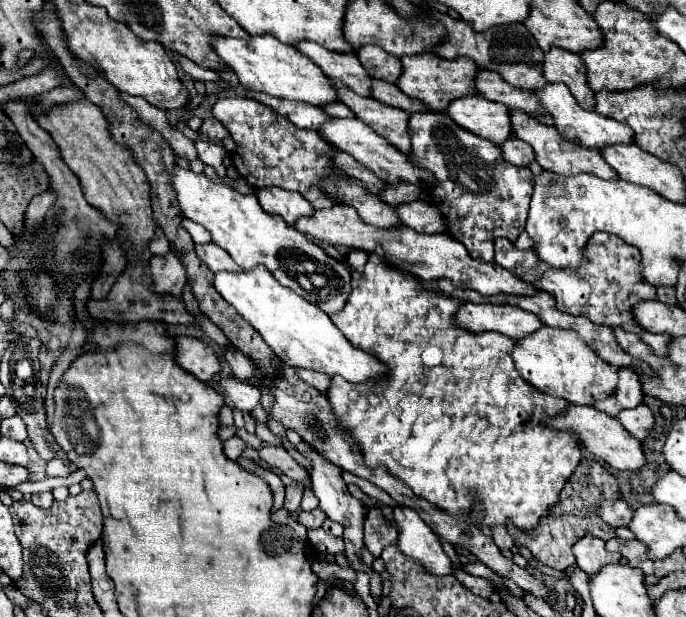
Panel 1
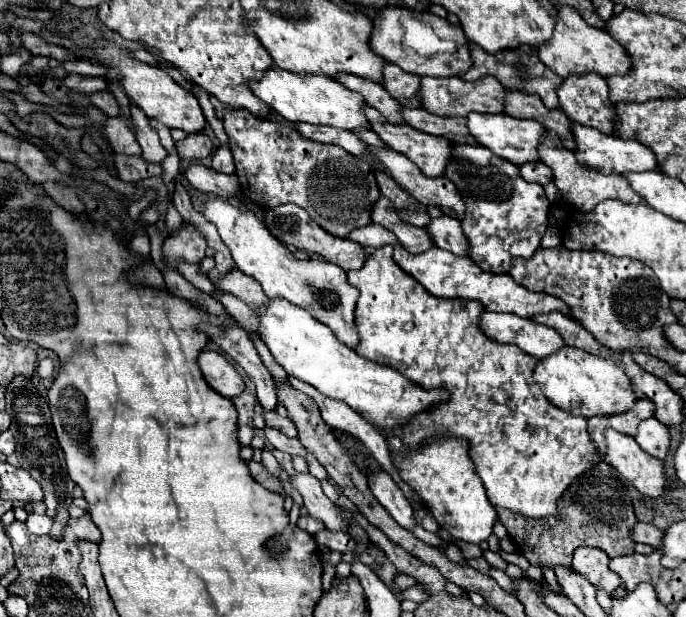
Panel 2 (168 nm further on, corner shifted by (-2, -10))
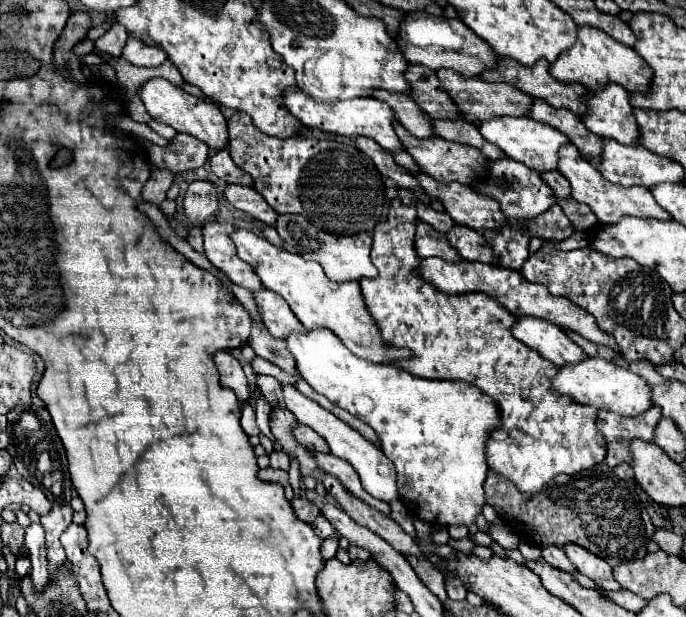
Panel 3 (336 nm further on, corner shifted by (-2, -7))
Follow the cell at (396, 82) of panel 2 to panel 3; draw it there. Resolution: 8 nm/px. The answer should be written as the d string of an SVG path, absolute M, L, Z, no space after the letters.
M411 64L405 72L405 78L411 84L411 98L433 120L435 118L461 120L457 118L457 106L453 106L453 100L449 100L449 94L445 92L445 88L441 88L441 82L437 80L435 70Z

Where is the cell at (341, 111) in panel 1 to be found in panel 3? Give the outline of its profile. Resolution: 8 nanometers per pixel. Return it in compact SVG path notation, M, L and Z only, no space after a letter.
M399 152L399 154L395 154L395 162L397 162L399 166L403 166L403 168L405 168L409 174L413 174L413 176L421 172L421 170L419 170L419 166L411 160L411 156L409 156L407 152Z

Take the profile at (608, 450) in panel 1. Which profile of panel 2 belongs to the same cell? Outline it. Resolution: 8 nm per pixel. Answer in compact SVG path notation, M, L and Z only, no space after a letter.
M609 429L605 431L605 441L605 461L639 493L647 497L659 497L665 487L663 463L645 453L631 435Z

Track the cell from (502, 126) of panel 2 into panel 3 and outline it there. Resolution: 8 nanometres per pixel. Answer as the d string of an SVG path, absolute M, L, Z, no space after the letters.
M511 116L491 118L491 120L481 122L479 130L481 130L481 134L487 142L497 144L509 158L513 158L517 162L523 162L525 166L529 166L537 172L557 170L559 148L569 142L569 138L563 132L559 132L557 128L553 128L549 124L543 124L543 122L537 122L529 116L523 116L523 118L511 118Z

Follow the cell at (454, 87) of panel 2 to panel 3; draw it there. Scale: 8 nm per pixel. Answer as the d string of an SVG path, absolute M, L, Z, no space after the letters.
M437 70L437 78L441 80L443 88L449 92L453 102L459 106L461 116L469 122L483 122L497 116L527 116L529 108L533 106L533 98L525 92L519 92L511 84L497 84L485 82L479 78L465 78L453 70Z

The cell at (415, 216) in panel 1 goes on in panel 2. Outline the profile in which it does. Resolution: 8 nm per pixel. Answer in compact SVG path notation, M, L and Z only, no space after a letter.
M441 215L437 219L431 219L431 223L425 227L433 243L445 251L451 251L455 255L467 255L469 245L463 235L461 223L449 215Z

